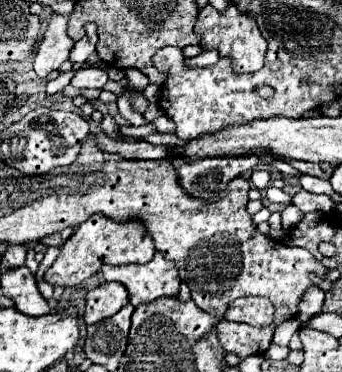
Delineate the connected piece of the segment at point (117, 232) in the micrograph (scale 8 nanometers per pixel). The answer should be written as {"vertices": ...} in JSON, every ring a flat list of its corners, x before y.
{"vertices":[[95,213,85,223,81,223,81,227,75,227,73,235,59,249,59,257,55,259,55,263,47,269,45,281,61,287,79,285,85,279,89,279,93,273,97,273,103,263,109,265,147,263,153,257,153,253,155,253,153,239,149,237,145,225,139,219,113,221,101,213]]}

